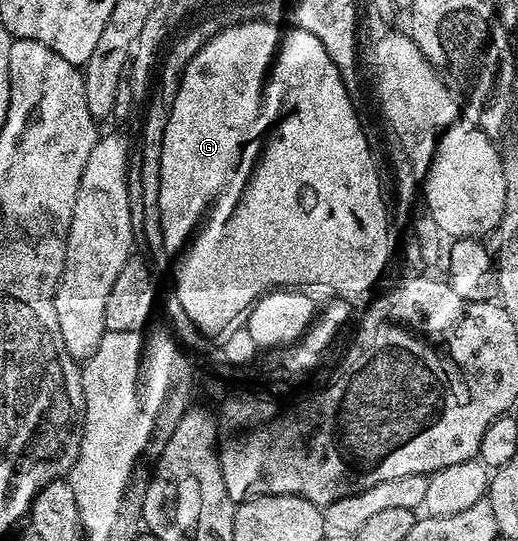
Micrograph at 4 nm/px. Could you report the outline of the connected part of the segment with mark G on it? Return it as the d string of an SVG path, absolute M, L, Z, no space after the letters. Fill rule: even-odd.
M270 20L240 21L219 31L214 38L210 38L200 48L200 52L196 52L196 56L192 56L192 60L184 68L176 92L176 100L172 100L172 108L168 116L168 128L164 128L166 143L162 146L160 152L160 224L162 225L166 252L172 259L172 266L174 262L172 293L180 300L180 308L184 308L184 312L188 312L188 320L192 320L192 324L196 324L198 331L210 340L214 340L214 338L221 339L239 321L237 318L240 317L241 319L249 314L254 303L267 291L274 291L279 288L334 286L334 290L338 294L362 294L365 290L370 290L377 284L378 277L385 272L386 265L390 262L390 218L386 215L386 198L382 195L382 178L378 175L378 166L374 163L374 154L370 151L370 142L366 139L366 130L362 127L361 120L358 119L358 110L354 107L355 99L348 92L348 88L344 84L332 56L328 56L324 44L320 44L320 40L316 40L316 36L312 36L311 32L307 30L289 29L282 31L280 27L273 26ZM322 174L334 174L334 178L338 178L338 174L346 174L346 186L338 186L338 182L334 182L334 186L326 186L326 182L314 182L314 178L322 178Z

